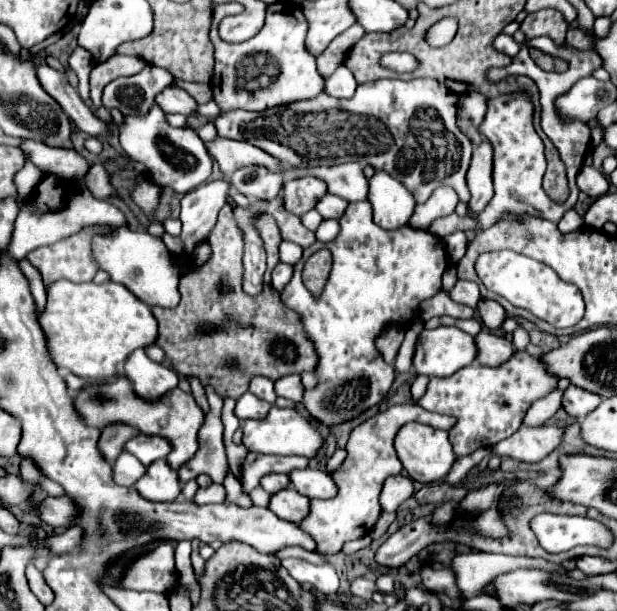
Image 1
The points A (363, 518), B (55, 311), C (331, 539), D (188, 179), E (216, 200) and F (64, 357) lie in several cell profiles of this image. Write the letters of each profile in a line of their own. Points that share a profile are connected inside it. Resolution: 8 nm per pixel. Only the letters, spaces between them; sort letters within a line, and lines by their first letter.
A C
B F
D
E

